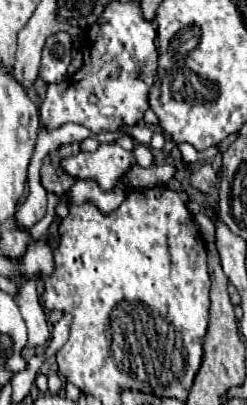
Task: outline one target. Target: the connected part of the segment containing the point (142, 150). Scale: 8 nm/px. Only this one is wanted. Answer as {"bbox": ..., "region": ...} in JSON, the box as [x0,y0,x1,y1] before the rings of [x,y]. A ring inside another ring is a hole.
{"bbox":[133,145,153,169],"region":[[[135,145],[133,155],[135,155],[135,159],[137,159],[137,163],[139,163],[141,167],[147,169],[147,167],[153,165],[153,153],[151,153],[149,147],[145,147],[145,145]]]}

